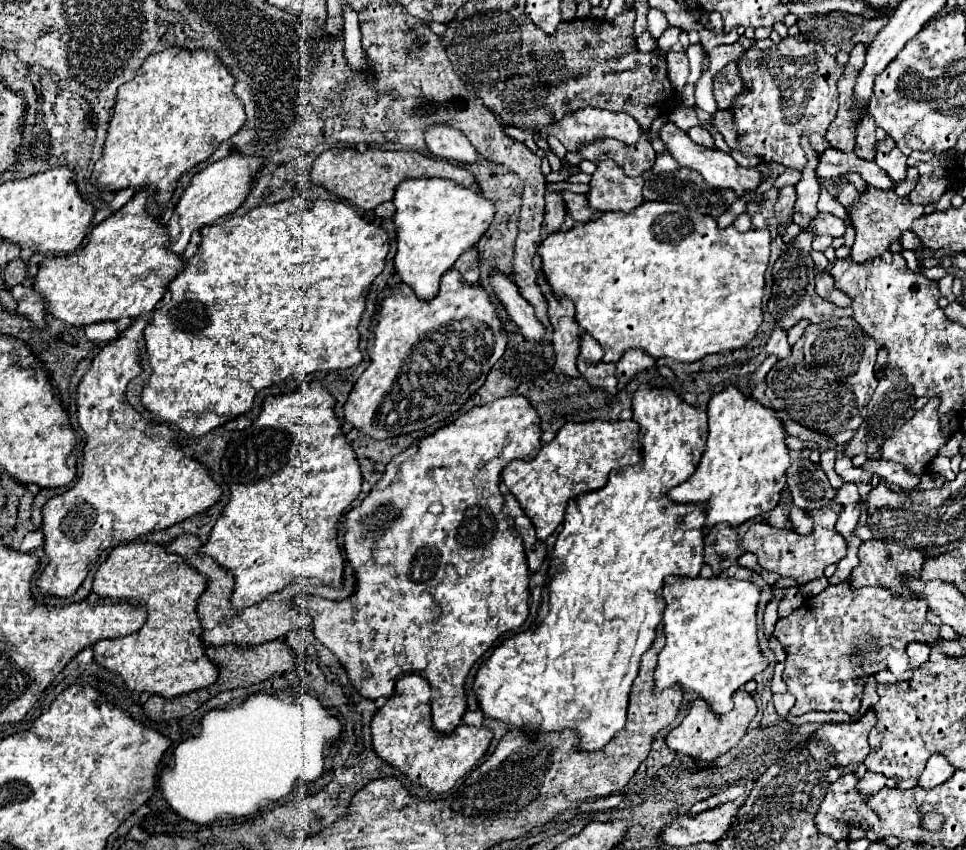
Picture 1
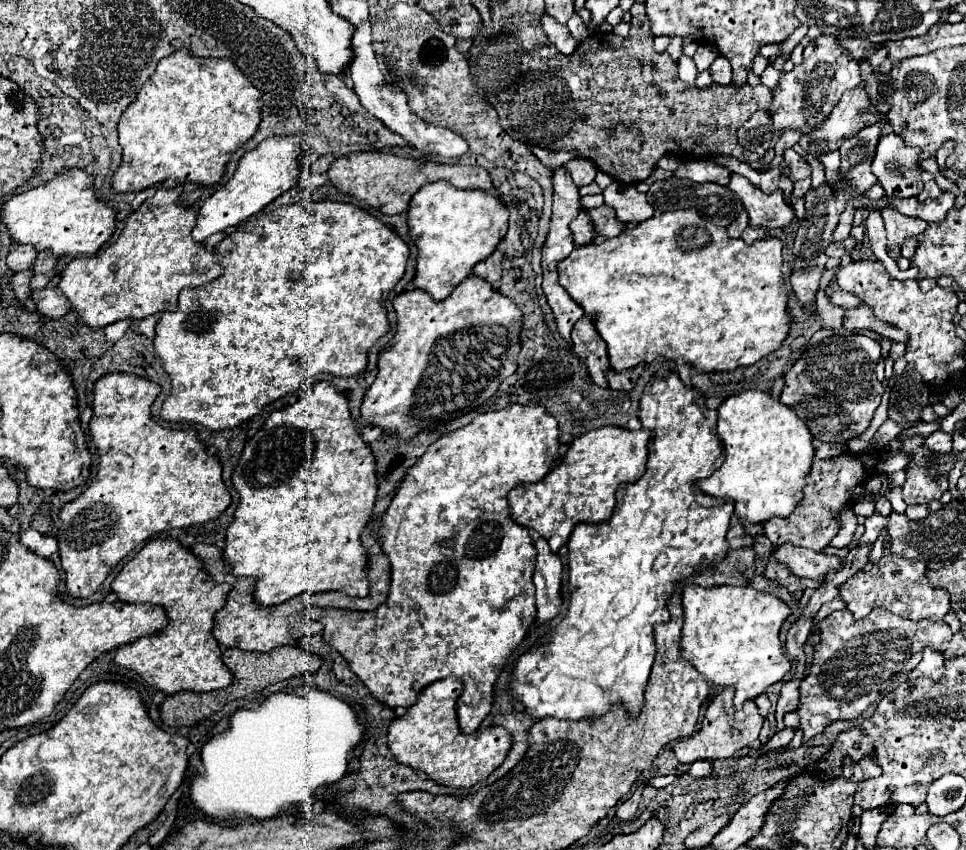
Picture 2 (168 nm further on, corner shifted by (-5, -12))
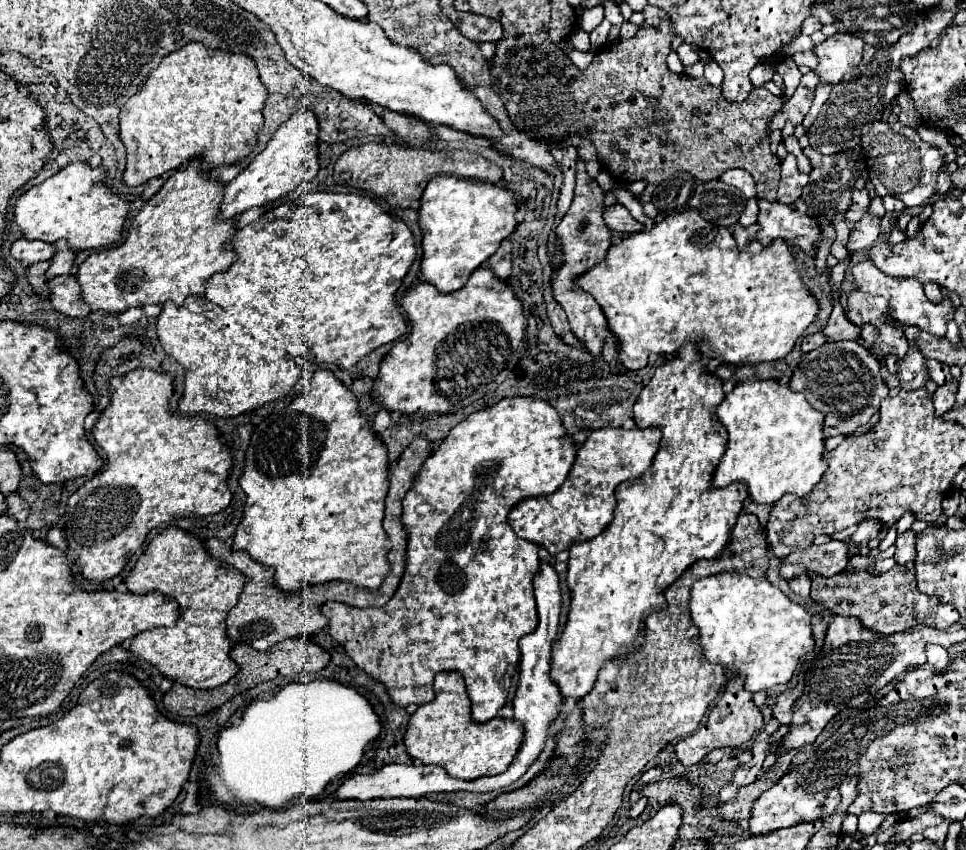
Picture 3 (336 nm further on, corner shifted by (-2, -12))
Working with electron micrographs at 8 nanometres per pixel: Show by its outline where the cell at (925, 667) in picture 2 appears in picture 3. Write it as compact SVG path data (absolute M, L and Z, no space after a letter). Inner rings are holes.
M928 644L928 646L926 646L926 656L928 656L928 664L934 666L936 670L946 668L948 662L950 662L948 650L942 648L942 646L936 646L936 644Z

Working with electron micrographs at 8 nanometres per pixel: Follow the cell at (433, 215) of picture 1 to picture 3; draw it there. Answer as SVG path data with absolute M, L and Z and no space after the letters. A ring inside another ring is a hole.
M436 176L428 182L422 198L420 198L420 228L422 228L422 264L420 270L426 278L426 282L434 284L440 292L454 292L460 290L470 274L482 266L496 250L498 244L508 238L516 228L516 198L508 188L500 188L492 182L478 182L478 180L466 180L466 178L454 178L454 176Z

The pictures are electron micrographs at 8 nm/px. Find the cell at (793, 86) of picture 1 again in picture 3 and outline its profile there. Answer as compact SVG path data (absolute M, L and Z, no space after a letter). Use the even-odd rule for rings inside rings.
M836 32L826 42L818 44L814 48L814 54L820 60L816 68L820 80L838 84L848 70L860 64L864 46L866 42L860 36L854 36L850 32Z

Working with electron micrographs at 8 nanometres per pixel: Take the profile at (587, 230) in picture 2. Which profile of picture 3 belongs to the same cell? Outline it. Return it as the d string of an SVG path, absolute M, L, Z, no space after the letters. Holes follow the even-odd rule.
M580 158L578 172L576 172L574 202L568 208L568 212L562 216L560 224L556 226L556 240L558 240L558 250L562 254L562 262L552 274L552 286L554 286L554 298L566 310L572 332L586 344L586 348L594 356L600 356L604 338L608 334L608 324L606 324L600 304L576 284L576 278L582 276L582 272L588 272L590 268L594 268L594 264L602 262L606 258L608 248L612 246L612 232L606 228L606 222L604 222L604 208L606 208L604 190L598 186L596 178L588 176L586 160Z

